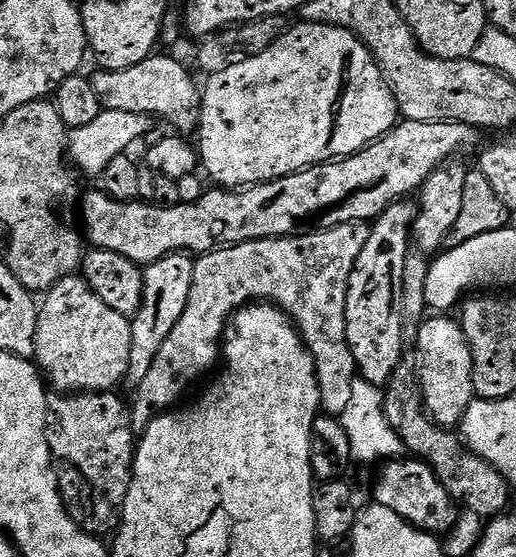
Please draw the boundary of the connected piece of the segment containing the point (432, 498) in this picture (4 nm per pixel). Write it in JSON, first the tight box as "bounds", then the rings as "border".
{"bounds":[372,456,458,535],"border":[[[401,456],[385,461],[380,468],[376,474],[376,483],[372,486],[375,505],[390,508],[390,512],[398,512],[402,520],[419,530],[425,530],[427,534],[443,535],[458,513],[458,504],[450,492],[446,492],[431,466],[415,456]]]}

